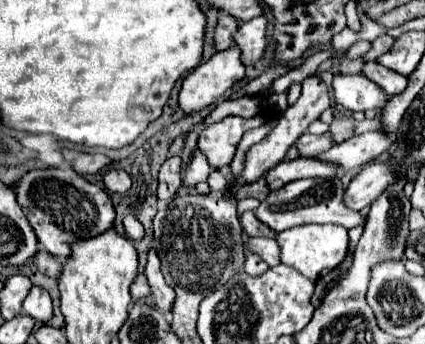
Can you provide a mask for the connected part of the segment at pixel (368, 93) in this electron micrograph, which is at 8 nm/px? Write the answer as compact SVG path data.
M337 75L333 79L333 93L347 111L381 111L387 105L387 93L363 75Z

